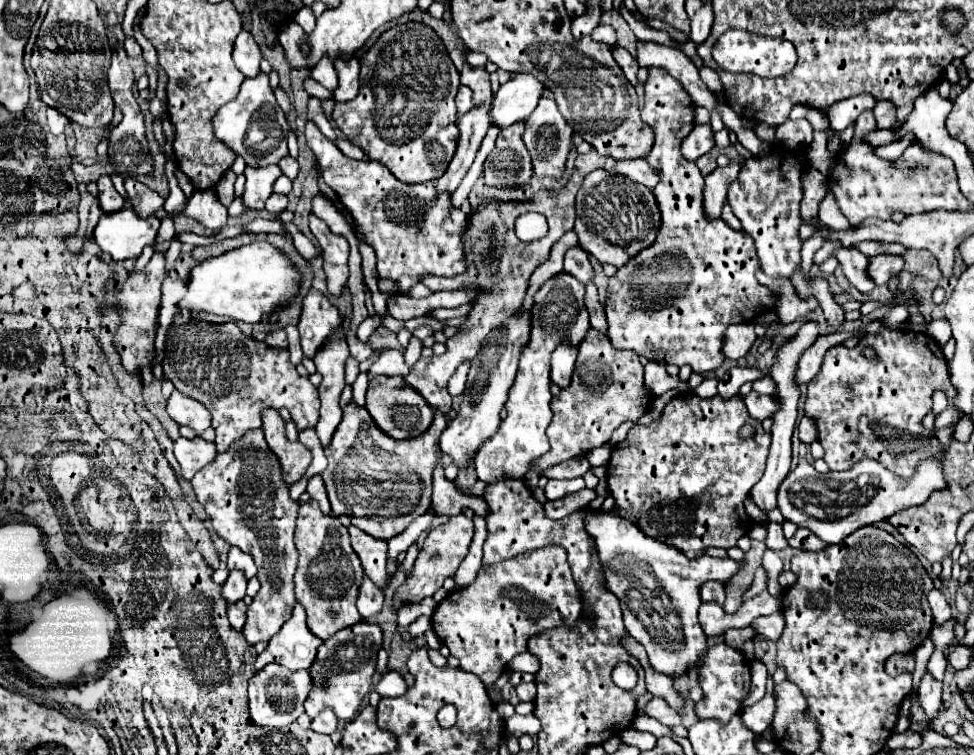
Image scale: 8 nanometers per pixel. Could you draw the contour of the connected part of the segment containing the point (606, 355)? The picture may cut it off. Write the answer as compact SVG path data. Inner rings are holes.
M590 329L586 339L578 345L578 359L576 359L576 367L574 367L574 375L572 375L572 383L560 391L558 397L554 397L550 401L552 407L552 423L548 425L548 439L552 449L542 455L542 459L538 459L538 463L534 463L534 471L542 473L562 461L568 461L572 457L584 457L588 455L592 449L604 445L610 441L612 431L626 421L638 421L650 407L652 403L652 393L650 389L644 385L644 365L640 363L640 357L634 355L634 351L618 351L612 347L608 335Z

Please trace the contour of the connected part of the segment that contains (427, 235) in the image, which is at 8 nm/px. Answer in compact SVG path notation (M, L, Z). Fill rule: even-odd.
M306 123L304 133L318 159L324 183L350 213L360 239L376 251L378 277L394 281L398 285L398 295L408 295L411 287L420 283L424 275L456 277L466 271L462 243L466 215L452 205L450 193L436 193L432 181L420 185L402 183L378 161L348 159L314 123ZM414 219L424 219L416 231Z

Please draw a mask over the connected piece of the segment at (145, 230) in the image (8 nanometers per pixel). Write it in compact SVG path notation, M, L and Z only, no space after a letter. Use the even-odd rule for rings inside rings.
M126 207L118 213L100 217L94 229L94 241L114 261L126 261L138 257L146 245L154 245L158 227L158 217L142 219L134 213L134 209Z

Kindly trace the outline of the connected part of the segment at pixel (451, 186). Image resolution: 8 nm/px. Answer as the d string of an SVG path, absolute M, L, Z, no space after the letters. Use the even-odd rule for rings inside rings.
M474 107L472 111L468 111L458 119L458 129L460 129L458 151L448 171L436 181L438 191L450 191L450 193L456 191L456 187L468 173L488 127L490 127L490 117L488 117L488 111L482 111L482 107Z

